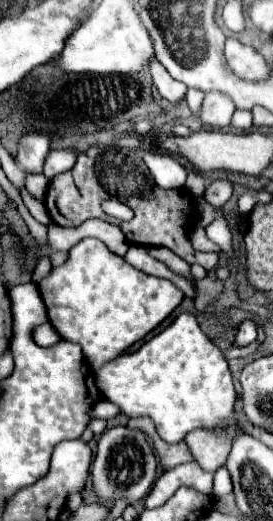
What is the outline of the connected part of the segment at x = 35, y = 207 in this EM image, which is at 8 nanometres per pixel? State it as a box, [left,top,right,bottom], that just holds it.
[21,190,51,226]

